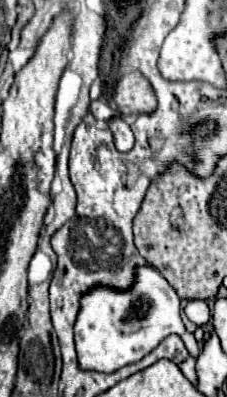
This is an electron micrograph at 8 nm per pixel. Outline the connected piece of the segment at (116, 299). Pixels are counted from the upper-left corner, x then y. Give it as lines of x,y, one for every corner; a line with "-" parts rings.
135,266
135,280
125,290
119,290
113,286
93,286
79,296
79,314
75,320
75,348
77,348
77,362
79,362
81,370
109,372
109,374
117,372
119,368
123,368
127,364
143,360
169,334
177,334
185,342
191,356
199,354
199,346
197,346
193,334
187,332
187,328
181,320
179,296
167,284
167,280
161,276
161,272
155,270
153,266

